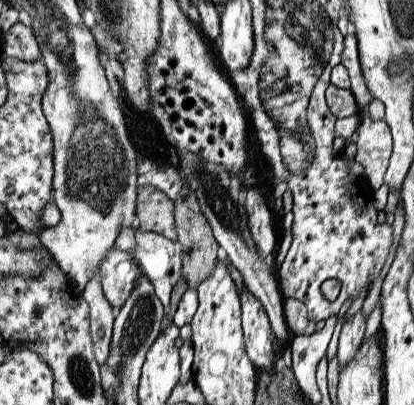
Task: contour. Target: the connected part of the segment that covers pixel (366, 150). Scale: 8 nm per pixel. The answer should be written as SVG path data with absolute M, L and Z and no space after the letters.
M363 105L359 111L361 123L357 127L357 151L355 161L365 167L363 177L367 179L371 189L379 189L385 185L385 173L389 171L391 157L393 157L393 133L389 123L383 121L371 121L369 117L369 105Z

